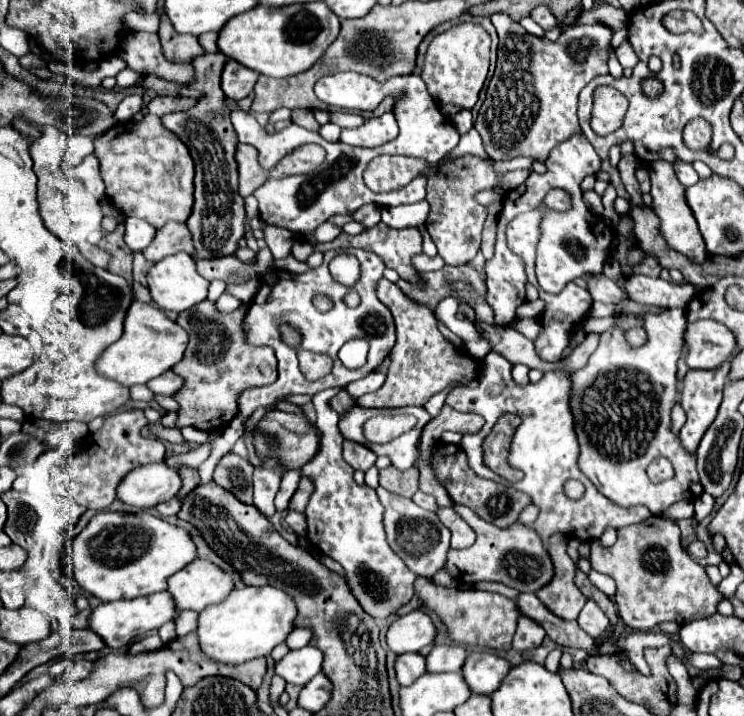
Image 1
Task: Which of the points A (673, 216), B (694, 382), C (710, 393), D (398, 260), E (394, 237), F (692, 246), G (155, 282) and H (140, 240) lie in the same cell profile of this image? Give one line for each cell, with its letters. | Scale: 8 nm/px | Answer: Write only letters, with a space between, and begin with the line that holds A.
A F
B C
D E
G
H

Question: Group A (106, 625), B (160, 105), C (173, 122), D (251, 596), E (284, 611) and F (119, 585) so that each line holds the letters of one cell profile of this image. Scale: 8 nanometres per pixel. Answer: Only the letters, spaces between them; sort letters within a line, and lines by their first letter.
A
B
C
D E
F

